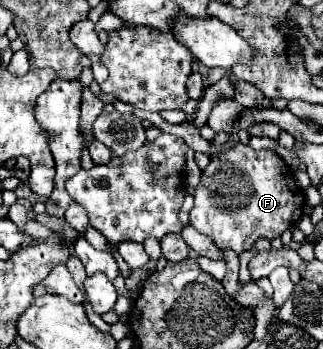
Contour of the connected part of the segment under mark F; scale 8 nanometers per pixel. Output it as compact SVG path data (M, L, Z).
M237 144L221 154L215 154L209 166L201 174L201 184L195 190L195 204L189 212L189 224L197 228L201 234L209 236L221 250L233 250L237 254L249 250L257 238L277 238L287 228L295 226L303 216L305 194L297 186L291 168L273 152L273 150L255 150L251 146Z

